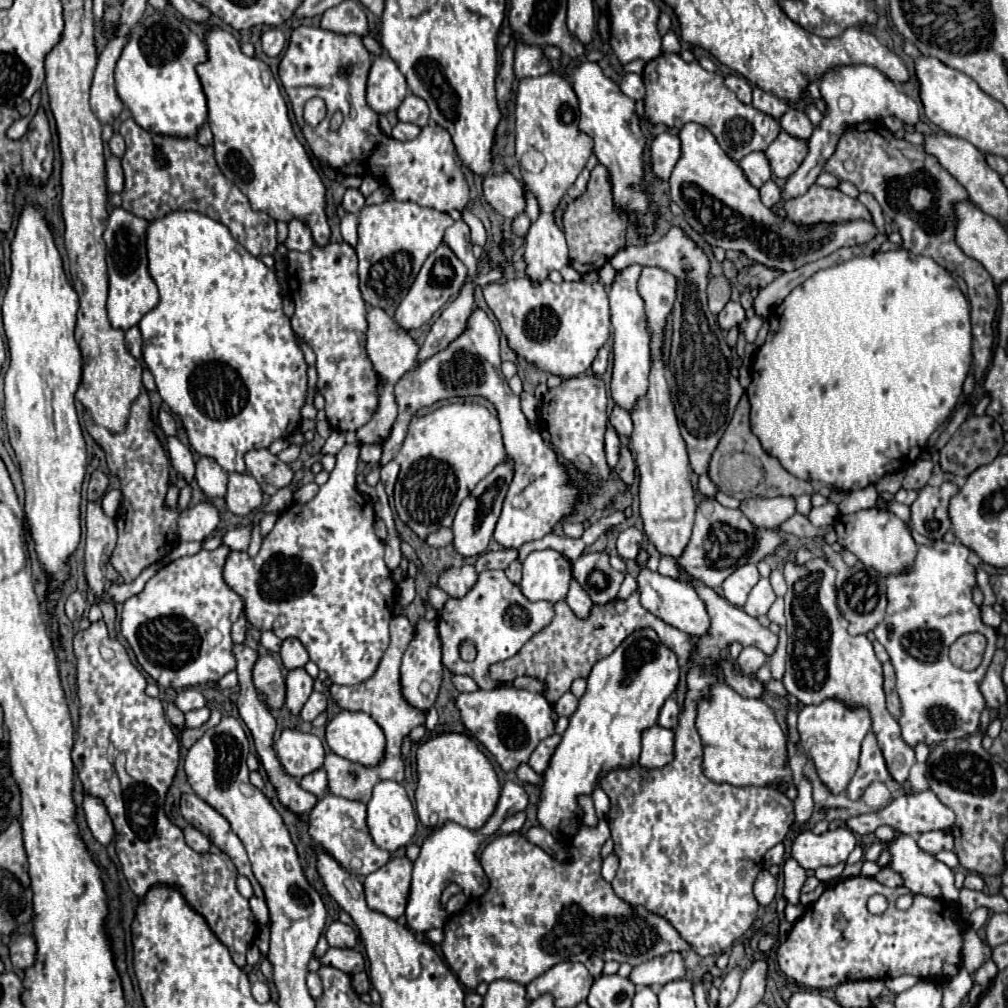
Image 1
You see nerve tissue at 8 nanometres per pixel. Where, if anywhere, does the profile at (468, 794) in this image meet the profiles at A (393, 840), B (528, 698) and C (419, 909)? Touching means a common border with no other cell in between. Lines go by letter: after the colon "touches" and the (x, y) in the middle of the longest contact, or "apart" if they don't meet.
A: touches (415, 810)
B: touches (474, 739)
C: touches (484, 823)

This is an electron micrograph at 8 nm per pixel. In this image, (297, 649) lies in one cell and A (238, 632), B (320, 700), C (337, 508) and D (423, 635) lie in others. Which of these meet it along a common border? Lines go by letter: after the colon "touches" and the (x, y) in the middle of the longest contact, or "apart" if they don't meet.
A: apart
B: apart
C: touches (301, 643)
D: apart

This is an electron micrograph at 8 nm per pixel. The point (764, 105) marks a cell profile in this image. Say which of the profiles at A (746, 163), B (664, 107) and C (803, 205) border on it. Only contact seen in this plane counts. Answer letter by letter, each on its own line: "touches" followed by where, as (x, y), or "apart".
A: apart
B: touches (764, 112)
C: apart

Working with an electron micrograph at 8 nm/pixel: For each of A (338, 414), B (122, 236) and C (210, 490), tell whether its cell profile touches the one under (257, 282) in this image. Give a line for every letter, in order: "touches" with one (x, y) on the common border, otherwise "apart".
A: touches (292, 327)
B: touches (149, 275)
C: touches (216, 462)

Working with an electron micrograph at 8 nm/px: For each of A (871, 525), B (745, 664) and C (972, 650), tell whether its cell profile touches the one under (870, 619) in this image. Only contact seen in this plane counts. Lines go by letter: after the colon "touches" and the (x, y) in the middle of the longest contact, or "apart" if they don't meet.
A: touches (872, 568)
B: apart
C: apart

